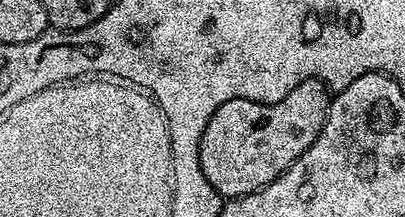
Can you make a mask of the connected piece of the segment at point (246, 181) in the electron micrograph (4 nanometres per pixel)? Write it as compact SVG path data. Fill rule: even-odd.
M317 78L302 80L297 86L290 88L290 92L286 92L286 96L282 96L280 102L274 104L262 104L241 98L226 100L226 104L219 106L214 116L210 116L200 137L202 176L206 176L206 180L210 180L213 188L225 199L237 198L261 190L266 184L278 180L278 176L289 170L294 160L298 160L298 156L302 156L302 152L306 152L306 148L314 144L318 132L322 132L329 101L328 87Z

